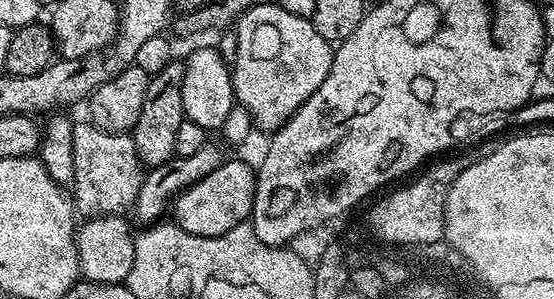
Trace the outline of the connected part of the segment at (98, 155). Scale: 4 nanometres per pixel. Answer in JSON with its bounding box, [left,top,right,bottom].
[71,122,143,218]

